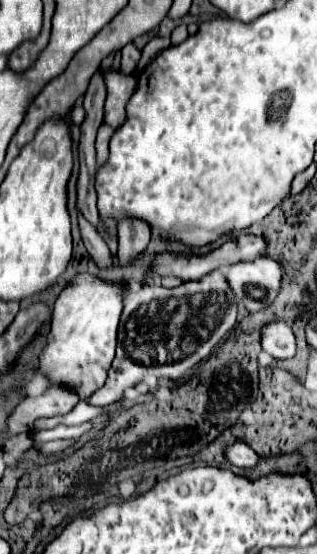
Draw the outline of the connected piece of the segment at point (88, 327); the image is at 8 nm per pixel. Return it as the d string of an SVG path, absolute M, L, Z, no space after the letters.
M89 273L75 275L59 293L53 307L51 341L45 345L39 373L51 379L51 385L67 385L81 399L103 387L107 371L115 357L117 327L123 309L125 281L109 281Z

